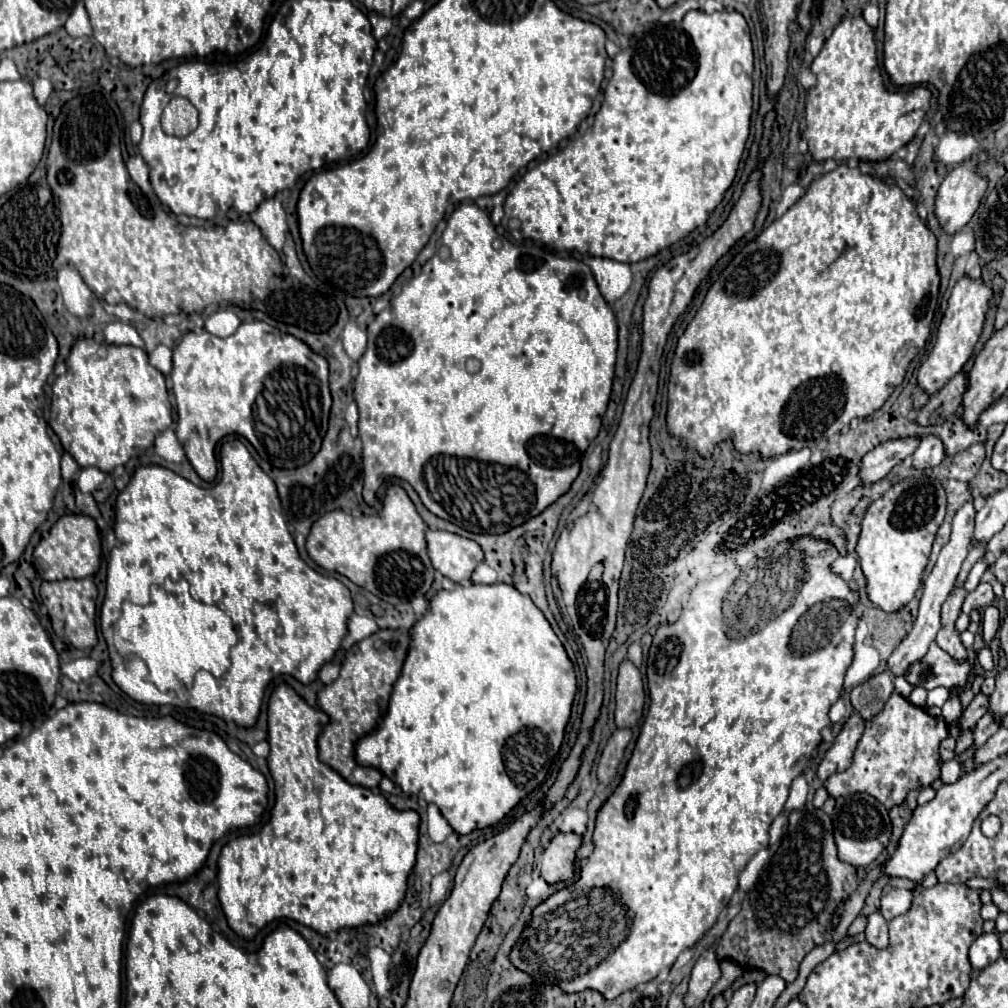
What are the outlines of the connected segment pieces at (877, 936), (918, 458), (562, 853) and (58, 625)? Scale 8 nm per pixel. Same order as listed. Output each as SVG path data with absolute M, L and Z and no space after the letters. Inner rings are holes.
M873 912L867 916L867 928L865 928L867 942L875 948L885 948L887 946L887 920L883 918L881 912Z
M929 434L921 440L919 448L913 452L913 466L915 468L927 468L927 466L937 466L945 458L945 448L943 442Z
M555 834L545 848L541 862L541 876L547 884L559 884L575 876L575 856L581 846L581 838L575 834Z
M91 578L43 582L41 600L49 610L51 626L57 636L65 636L69 640L69 644L79 650L91 650L93 646L97 646L97 626L95 626L97 588Z

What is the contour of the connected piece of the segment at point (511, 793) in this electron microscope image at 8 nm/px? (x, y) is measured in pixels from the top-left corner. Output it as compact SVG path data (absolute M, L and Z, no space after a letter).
M471 584L471 586L457 586L451 592L441 590L431 598L431 612L425 614L421 620L417 620L417 624L413 626L409 654L403 664L403 672L393 686L389 698L389 710L381 726L375 732L363 736L363 740L359 740L355 746L357 764L377 768L383 776L391 778L405 794L415 794L427 804L435 804L455 832L471 834L473 830L499 824L531 790L535 790L545 780L563 744L565 726L571 718L575 692L577 692L577 678L573 664L563 644L551 630L547 618L543 616L543 612L539 612L539 608L535 608L529 596L515 592L515 588L511 588L509 584L493 584L493 586Z

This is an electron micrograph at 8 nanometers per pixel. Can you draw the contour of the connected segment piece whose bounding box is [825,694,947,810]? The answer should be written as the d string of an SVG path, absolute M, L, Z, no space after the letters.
M895 694L891 696L891 700L887 700L883 712L871 720L871 726L867 722L865 734L857 744L851 766L829 776L825 782L825 790L833 798L867 792L891 810L893 806L903 804L911 790L919 790L939 778L939 744L945 738L947 722L943 718L929 716L923 708L913 706L901 694Z

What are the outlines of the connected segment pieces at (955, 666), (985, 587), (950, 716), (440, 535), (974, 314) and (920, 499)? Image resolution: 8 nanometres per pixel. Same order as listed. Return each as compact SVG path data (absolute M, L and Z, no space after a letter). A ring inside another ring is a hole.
M931 644L927 656L919 660L915 668L911 668L911 676L907 676L907 680L913 686L921 686L925 690L933 690L939 686L965 688L971 680L971 670L973 664L969 662L969 658L957 660L937 648L937 644Z
M981 582L973 592L967 594L967 600L963 604L963 612L965 614L971 614L973 610L981 610L985 606L993 604L993 590L991 590L991 584L987 582Z
M953 696L953 698L949 698L949 700L945 702L945 706L943 706L943 718L945 718L947 722L953 722L953 720L957 720L959 714L961 714L961 704L959 704L959 698Z
M443 530L427 532L427 548L435 570L457 584L469 580L473 570L485 560L477 542Z
M963 276L961 280L957 280L957 284L951 292L951 298L949 298L947 312L939 324L937 344L933 346L933 350L929 352L927 360L921 364L919 374L917 374L919 386L925 388L925 392L935 394L937 390L941 390L973 356L975 344L977 344L983 324L985 324L985 316L987 316L991 298L993 298L993 288L989 284L985 284L981 278L971 280L969 276Z
M911 476L893 484L879 500L875 500L861 524L857 554L867 580L867 594L873 606L895 612L903 608L917 592L923 570L929 562L931 544L947 510L947 492L939 480L931 476Z

